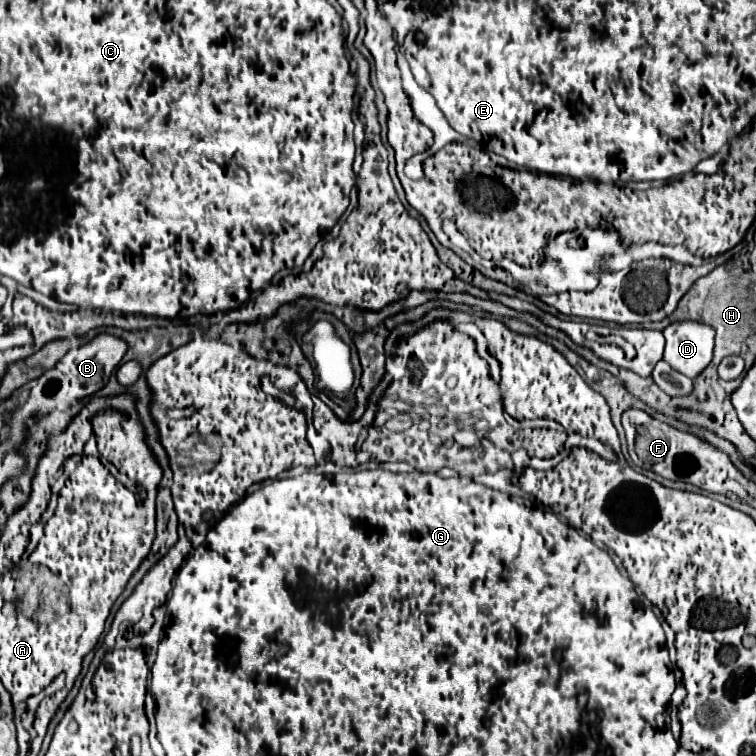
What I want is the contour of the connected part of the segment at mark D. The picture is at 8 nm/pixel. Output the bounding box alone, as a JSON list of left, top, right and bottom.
[664,322,714,378]

